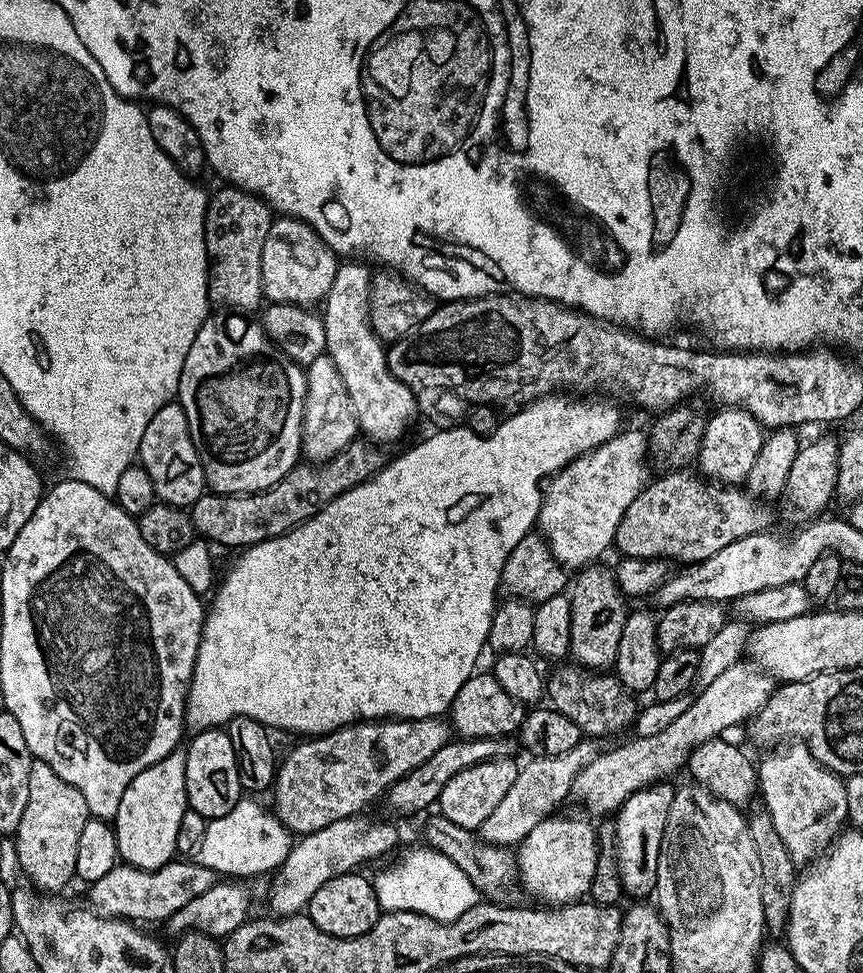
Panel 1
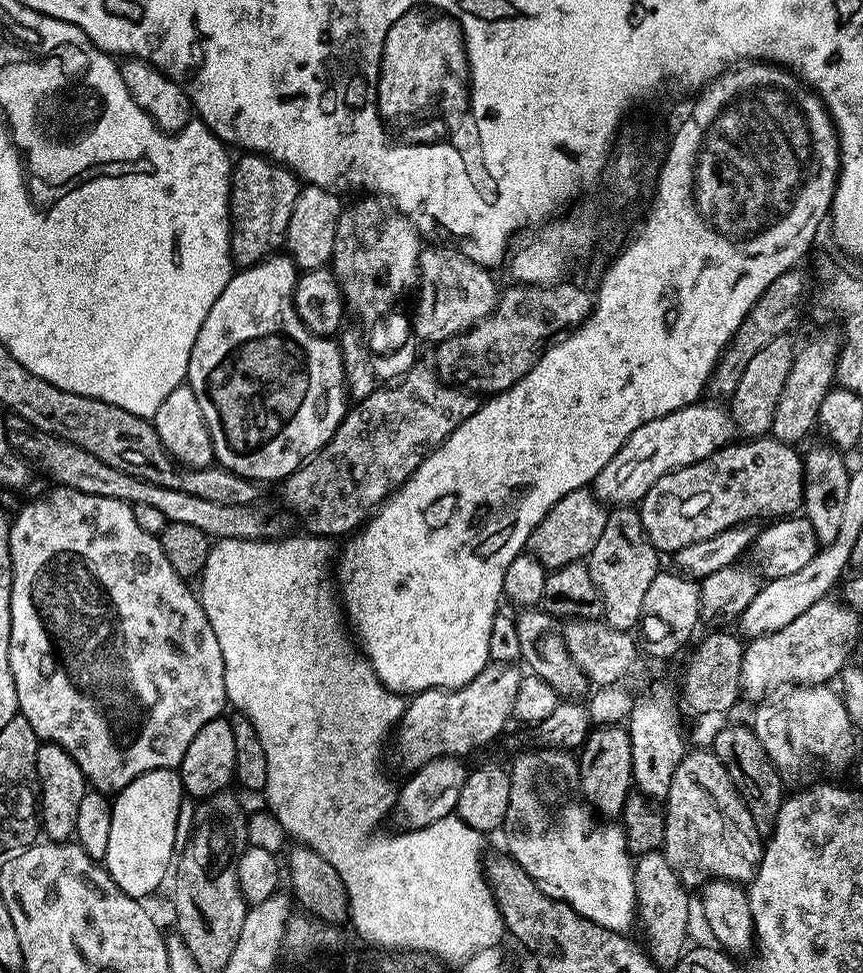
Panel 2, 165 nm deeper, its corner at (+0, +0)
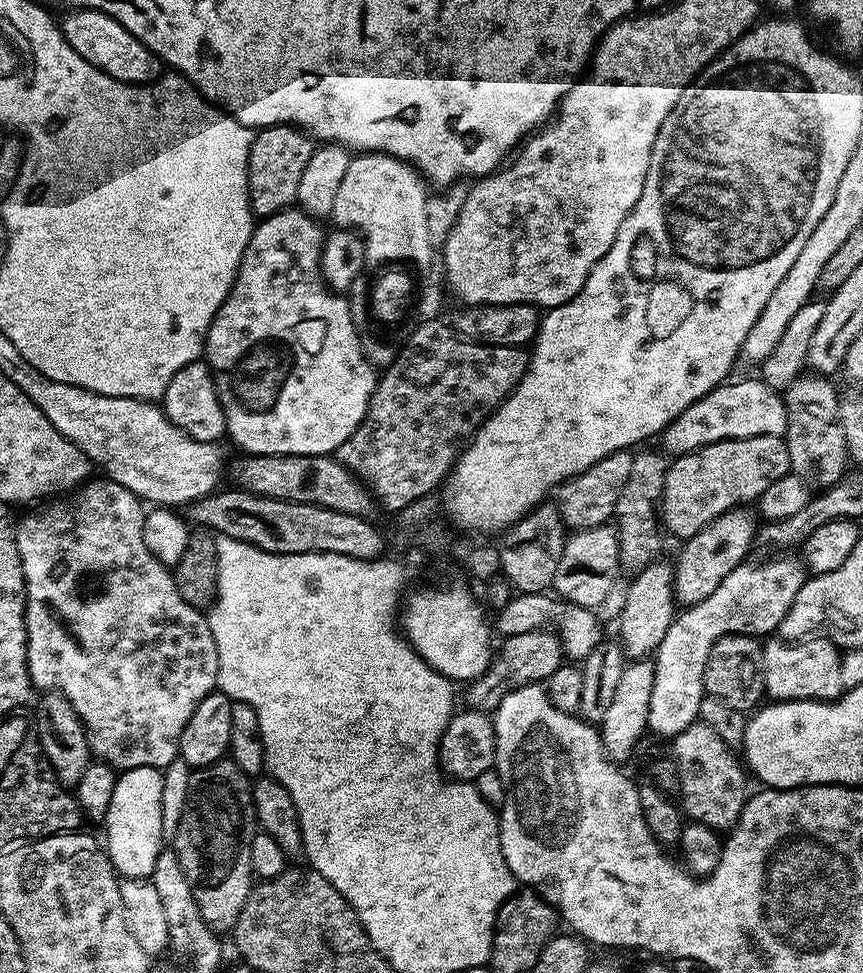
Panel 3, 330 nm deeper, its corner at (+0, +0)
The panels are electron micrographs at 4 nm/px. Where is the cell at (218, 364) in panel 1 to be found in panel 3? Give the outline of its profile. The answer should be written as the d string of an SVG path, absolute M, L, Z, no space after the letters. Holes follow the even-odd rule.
M293 206L290 208L283 208L281 212L274 214L273 216L263 217L263 219L253 227L252 237L248 239L248 245L240 259L240 268L236 271L236 281L233 282L232 288L228 292L228 297L224 299L222 306L216 312L216 316L210 322L210 326L208 327L208 336L204 340L204 351L202 356L208 367L212 369L212 377L216 383L216 393L218 394L220 405L224 411L224 427L226 429L227 439L232 439L233 442L241 448L241 453L250 456L289 456L290 454L302 454L303 456L327 456L335 453L336 448L338 446L342 446L342 442L346 442L346 438L350 438L350 434L354 434L354 430L362 422L362 418L368 409L370 398L376 389L378 372L377 369L373 368L372 365L369 364L368 360L364 356L364 348L360 345L360 332L356 328L356 323L352 317L352 311L350 310L348 301L343 295L328 290L324 282L324 276L320 272L320 259L322 258L322 246L324 245L326 232L325 229L320 229L316 224L319 224L317 217L310 216L306 212L301 212L299 207Z

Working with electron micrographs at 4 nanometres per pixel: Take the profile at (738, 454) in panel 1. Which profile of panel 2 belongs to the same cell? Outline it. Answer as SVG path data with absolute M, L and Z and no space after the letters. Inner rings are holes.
M791 335L774 338L774 342L768 343L746 366L742 378L730 398L730 415L732 423L737 429L744 431L743 435L748 438L759 438L769 435L772 431L774 414L778 406L778 398L782 398L782 386L790 374L792 357L796 355L797 345L792 345Z

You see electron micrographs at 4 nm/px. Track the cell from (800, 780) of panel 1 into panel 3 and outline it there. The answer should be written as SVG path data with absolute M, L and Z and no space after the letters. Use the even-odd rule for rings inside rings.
M820 634L795 642L772 639L762 647L764 691L769 701L839 700L844 695L846 689L840 665L842 652L831 640Z

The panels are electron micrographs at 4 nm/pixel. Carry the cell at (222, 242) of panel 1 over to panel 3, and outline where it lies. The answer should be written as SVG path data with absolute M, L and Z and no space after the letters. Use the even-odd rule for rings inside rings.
M279 124L261 128L253 135L248 159L248 193L252 215L256 218L273 216L296 204L298 185L314 151L314 141L294 124Z

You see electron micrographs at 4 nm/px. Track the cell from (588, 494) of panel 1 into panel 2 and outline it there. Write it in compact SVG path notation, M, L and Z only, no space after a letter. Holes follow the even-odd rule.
M697 402L688 404L685 408L674 410L662 418L654 418L634 434L602 466L602 470L594 481L596 499L607 502L612 506L632 506L644 499L644 496L667 472L675 472L678 468L685 468L702 458L710 458L710 454L723 448L733 439L734 425L732 417L727 411L715 408L712 404Z

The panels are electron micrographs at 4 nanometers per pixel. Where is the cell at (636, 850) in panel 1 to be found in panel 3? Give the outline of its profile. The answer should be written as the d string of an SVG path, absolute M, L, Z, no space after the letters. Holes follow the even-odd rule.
M780 554L777 560L764 560L761 564L740 564L702 602L687 605L677 611L666 638L654 653L654 691L650 693L648 732L656 736L674 738L691 724L697 723L700 707L705 698L704 671L706 658L723 636L767 637L780 627L782 618L794 606L798 590L802 590L806 569L792 554Z

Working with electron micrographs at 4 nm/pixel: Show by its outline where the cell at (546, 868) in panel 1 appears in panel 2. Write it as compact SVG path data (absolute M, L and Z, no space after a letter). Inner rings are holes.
M618 724L597 727L589 732L588 741L578 752L578 763L580 766L580 790L589 805L597 813L601 812L601 817L619 817L622 806L626 802L629 792L633 791L634 781L632 779L632 751L630 750L630 734L627 727Z

